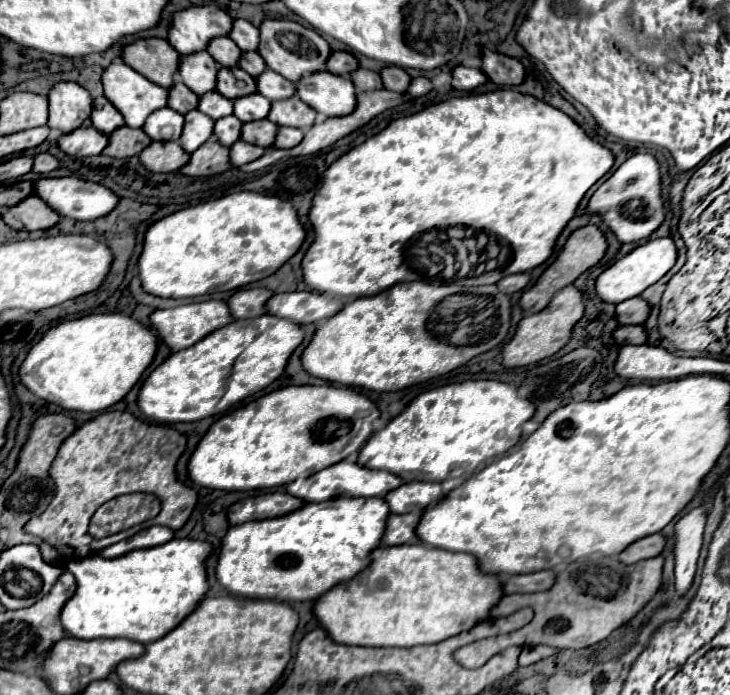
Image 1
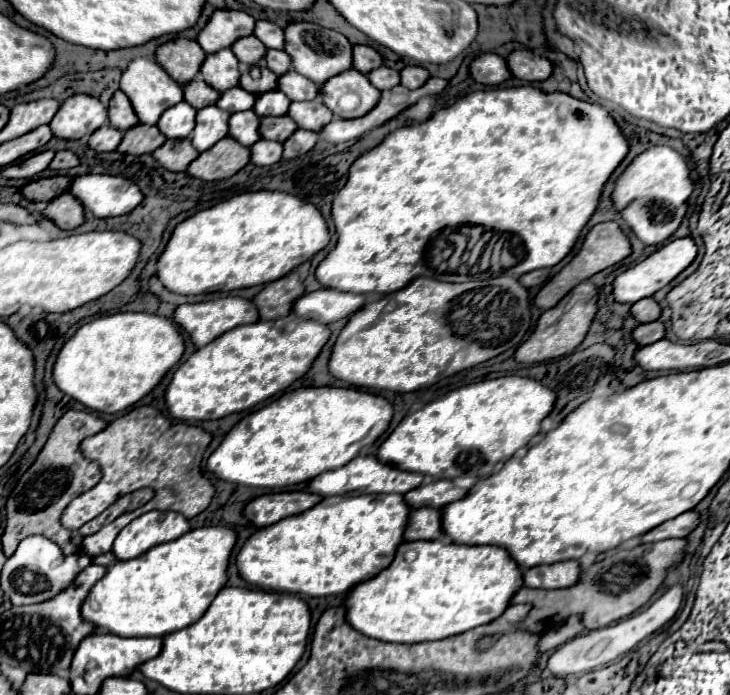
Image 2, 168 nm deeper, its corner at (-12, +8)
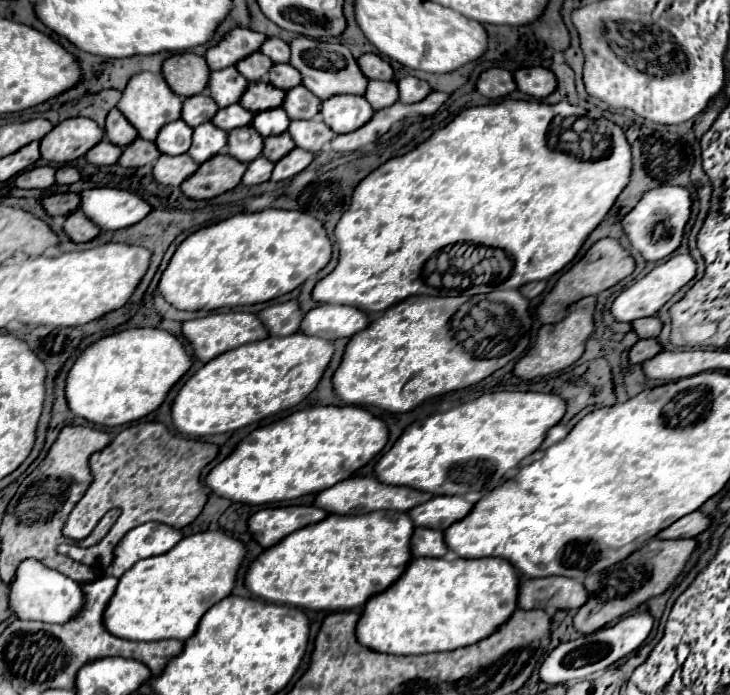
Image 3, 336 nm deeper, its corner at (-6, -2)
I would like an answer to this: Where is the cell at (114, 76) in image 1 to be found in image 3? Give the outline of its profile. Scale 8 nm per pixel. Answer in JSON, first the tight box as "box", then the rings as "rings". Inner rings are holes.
{"box":[118,72,182,142],"rings":[[[140,72],[130,78],[126,90],[122,92],[122,100],[118,104],[118,110],[128,118],[130,124],[138,130],[138,134],[150,142],[156,140],[158,132],[162,126],[168,122],[174,122],[180,118],[182,110],[182,98],[170,90],[162,74],[152,74],[152,72]]]}

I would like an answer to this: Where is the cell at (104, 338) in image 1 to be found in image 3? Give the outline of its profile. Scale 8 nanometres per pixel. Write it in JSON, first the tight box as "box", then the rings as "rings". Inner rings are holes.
{"box":[66,328,192,426],"rings":[[[130,328],[100,338],[90,348],[86,348],[84,354],[80,354],[80,358],[76,360],[66,378],[66,400],[76,416],[82,416],[92,424],[122,426],[140,420],[146,414],[160,408],[166,394],[190,370],[190,366],[192,366],[190,354],[186,352],[184,344],[170,332],[160,328]]]}

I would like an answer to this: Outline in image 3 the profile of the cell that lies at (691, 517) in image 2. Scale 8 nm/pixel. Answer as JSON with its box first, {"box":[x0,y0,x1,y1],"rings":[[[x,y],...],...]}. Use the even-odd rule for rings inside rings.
{"box":[658,510,710,538],"rings":[[[700,510],[676,520],[672,526],[664,528],[658,538],[694,538],[710,526],[710,518]]]}

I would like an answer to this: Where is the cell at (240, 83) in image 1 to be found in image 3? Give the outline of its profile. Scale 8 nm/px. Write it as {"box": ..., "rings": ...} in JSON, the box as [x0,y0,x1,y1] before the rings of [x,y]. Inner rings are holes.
{"box":[240,82,286,114],"rings":[[[254,82],[246,88],[244,96],[240,98],[240,104],[258,114],[262,110],[272,110],[272,108],[278,108],[282,106],[282,98],[286,96],[284,90],[278,90],[274,88],[272,84],[264,84],[264,82]]]}

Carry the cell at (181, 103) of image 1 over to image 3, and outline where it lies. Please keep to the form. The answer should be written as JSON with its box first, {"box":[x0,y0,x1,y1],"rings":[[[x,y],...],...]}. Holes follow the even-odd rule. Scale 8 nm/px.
{"box":[182,94,218,128],"rings":[[[198,94],[198,96],[190,96],[184,100],[182,120],[188,126],[196,128],[204,122],[210,122],[216,112],[218,112],[218,104],[208,94]]]}

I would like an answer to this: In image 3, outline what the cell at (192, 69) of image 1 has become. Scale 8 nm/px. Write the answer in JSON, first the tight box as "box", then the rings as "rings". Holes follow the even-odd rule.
{"box":[208,66,248,108],"rings":[[[230,66],[226,70],[216,70],[210,74],[208,92],[220,108],[226,108],[240,100],[246,86],[248,86],[248,80],[234,66]]]}

